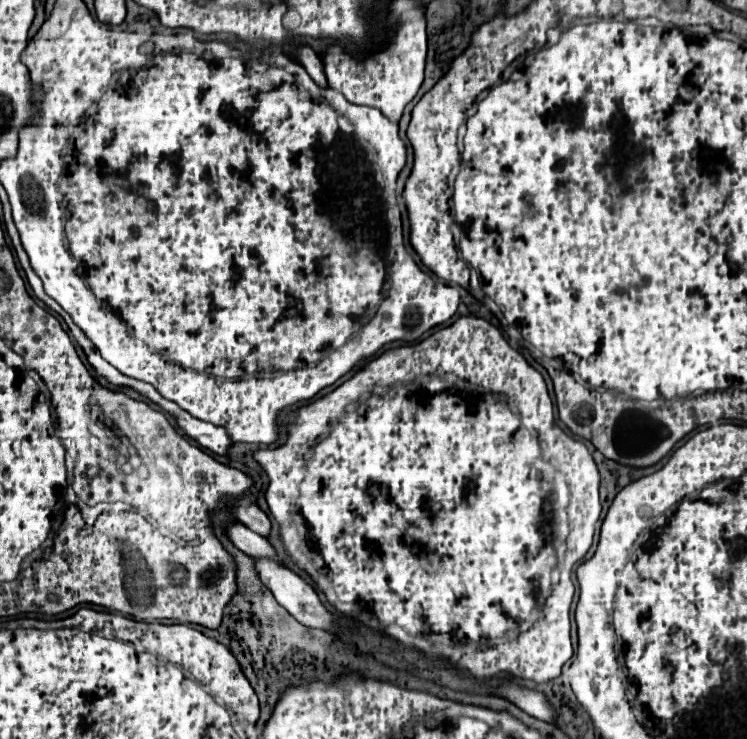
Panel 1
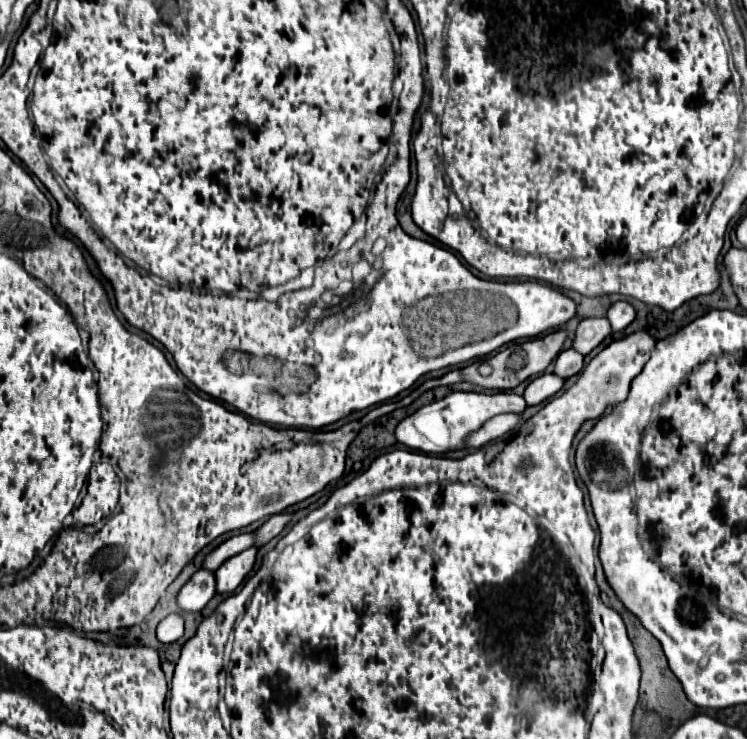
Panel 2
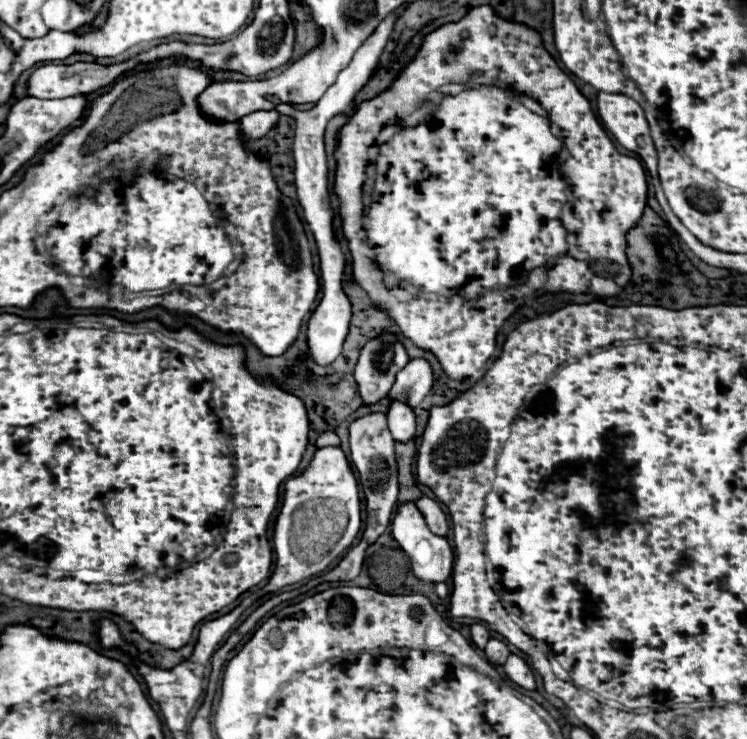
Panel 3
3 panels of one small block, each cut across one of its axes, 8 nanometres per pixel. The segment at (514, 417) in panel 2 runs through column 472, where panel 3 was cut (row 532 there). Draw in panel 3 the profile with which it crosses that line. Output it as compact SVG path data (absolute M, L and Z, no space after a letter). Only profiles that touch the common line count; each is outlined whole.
M426 496L420 498L420 500L416 502L416 506L418 506L420 514L424 516L430 532L434 532L434 534L438 534L438 536L446 536L446 532L448 532L450 528L448 528L448 520L446 520L446 514L444 514L442 506L440 506L436 500L430 500L430 498L426 498Z

